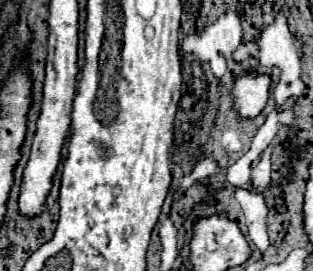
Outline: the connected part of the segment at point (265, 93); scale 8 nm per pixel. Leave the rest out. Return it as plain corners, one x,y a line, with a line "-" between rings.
248,71
236,77
232,87
232,99
238,119
248,121
262,113
262,109
270,99
270,85
272,85
272,77
268,73

